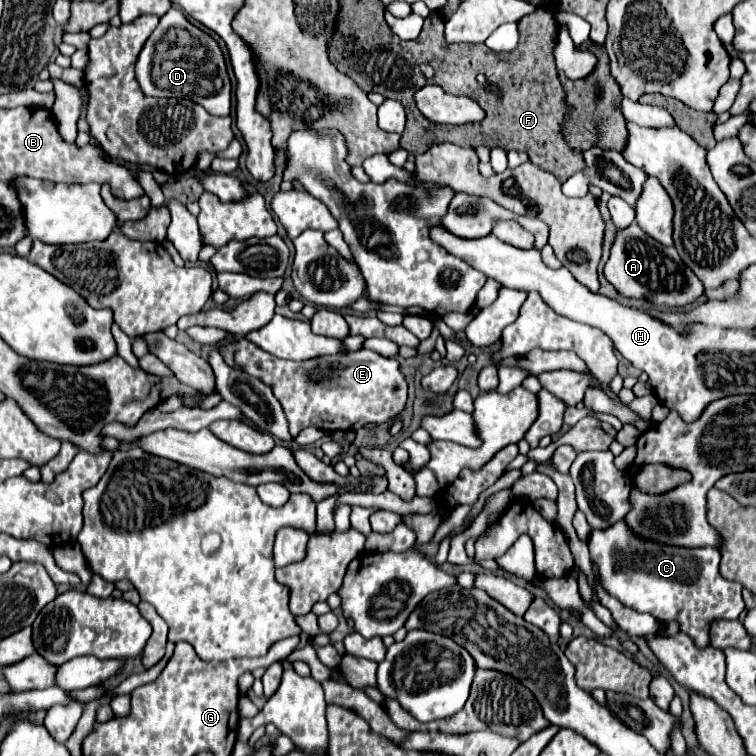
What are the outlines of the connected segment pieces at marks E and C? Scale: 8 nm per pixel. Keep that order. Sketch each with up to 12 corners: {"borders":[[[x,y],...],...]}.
{"borders":[[[240,338],[228,364],[272,388],[292,438],[354,432],[404,410],[396,358],[292,362]],[[592,530],[590,558],[624,606],[678,620],[708,646],[738,620],[742,586],[720,552]]]}

